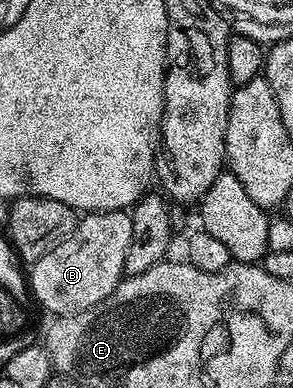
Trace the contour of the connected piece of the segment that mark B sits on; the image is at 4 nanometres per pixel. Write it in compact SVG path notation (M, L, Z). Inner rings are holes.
M92 211L84 214L73 233L69 233L58 245L50 247L40 259L30 264L29 286L34 302L39 302L51 317L93 309L93 305L105 301L105 297L109 297L125 278L125 257L129 253L129 241L133 241L133 221L127 211Z

